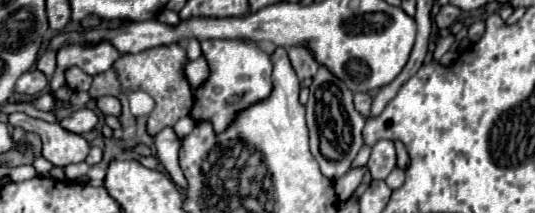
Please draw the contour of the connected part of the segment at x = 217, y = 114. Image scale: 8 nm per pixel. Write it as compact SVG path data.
M207 39L201 41L201 51L209 67L209 77L193 89L193 107L189 117L193 121L211 121L215 135L229 129L233 119L253 103L267 99L273 91L271 51L265 51L251 39Z

